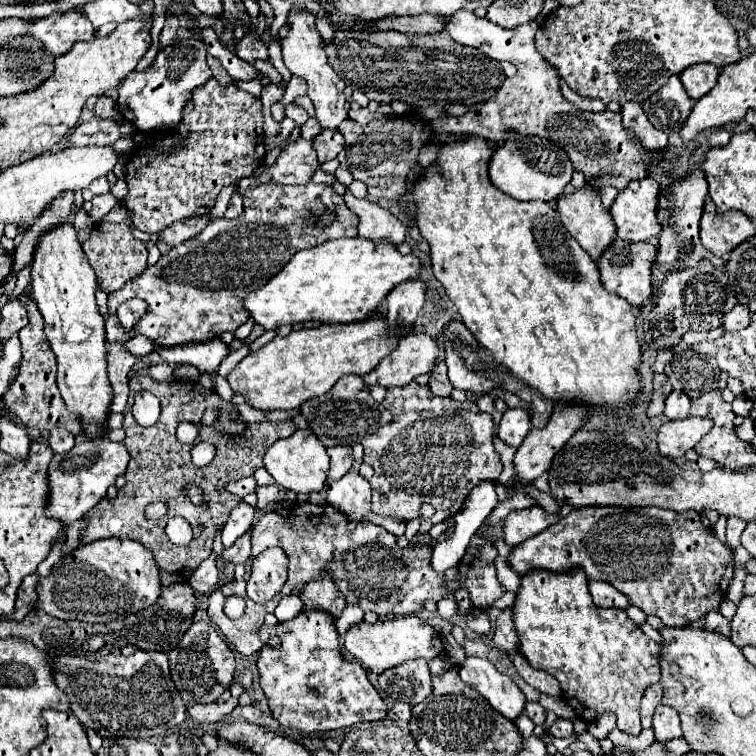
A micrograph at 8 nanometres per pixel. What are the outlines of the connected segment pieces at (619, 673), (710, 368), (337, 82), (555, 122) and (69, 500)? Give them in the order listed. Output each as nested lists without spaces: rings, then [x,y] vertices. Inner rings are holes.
[[[581,568],[573,572],[549,572],[549,570],[529,570],[521,576],[521,588],[513,604],[513,622],[519,634],[519,650],[537,670],[545,670],[555,676],[561,684],[563,698],[573,706],[579,718],[591,722],[603,712],[617,714],[619,730],[627,734],[641,732],[639,702],[647,686],[659,682],[661,676],[661,644],[647,638],[643,630],[627,616],[625,610],[607,608],[599,610],[589,592],[587,576]]]
[[[683,348],[673,354],[673,360],[665,366],[665,374],[675,390],[687,392],[689,398],[697,398],[717,388],[721,370],[713,358],[701,356],[691,348]]]
[[[293,8],[287,16],[287,24],[291,26],[289,34],[281,40],[281,48],[283,48],[283,60],[285,66],[289,68],[289,72],[301,76],[307,80],[309,86],[309,98],[315,104],[315,120],[321,124],[321,128],[327,130],[337,130],[337,126],[341,124],[341,120],[347,118],[347,110],[345,110],[345,82],[333,72],[333,68],[327,62],[327,56],[323,52],[323,40],[321,34],[315,28],[315,16],[307,10],[299,10]]]
[[[459,10],[451,18],[447,18],[445,30],[455,42],[479,48],[493,60],[509,60],[517,66],[517,73],[514,77],[505,79],[499,94],[477,104],[467,114],[449,116],[445,120],[431,120],[433,130],[457,134],[467,132],[487,138],[495,144],[499,144],[505,138],[503,132],[507,128],[513,128],[527,136],[555,140],[565,148],[575,168],[581,170],[587,180],[601,178],[601,182],[593,186],[615,186],[617,190],[623,190],[625,184],[629,184],[629,180],[647,178],[647,164],[653,160],[653,152],[645,152],[633,136],[625,134],[621,114],[613,114],[609,110],[603,114],[587,114],[561,96],[557,84],[557,70],[549,62],[545,62],[545,58],[535,50],[533,36],[537,28],[539,22],[531,20],[517,26],[515,30],[505,30],[485,18],[477,18],[469,10]]]
[[[109,438],[101,440],[101,444],[93,444],[93,440],[85,440],[85,442],[77,442],[65,456],[55,454],[51,464],[49,464],[49,494],[47,494],[47,506],[45,506],[45,514],[53,520],[59,520],[63,524],[63,536],[57,540],[57,544],[53,544],[51,554],[47,556],[45,562],[39,564],[37,574],[39,576],[47,576],[51,572],[51,566],[55,562],[61,560],[61,548],[67,540],[67,530],[73,522],[81,520],[83,514],[93,508],[105,494],[107,488],[115,482],[115,478],[119,474],[125,472],[129,462],[129,452],[125,450],[123,444],[115,444]]]

